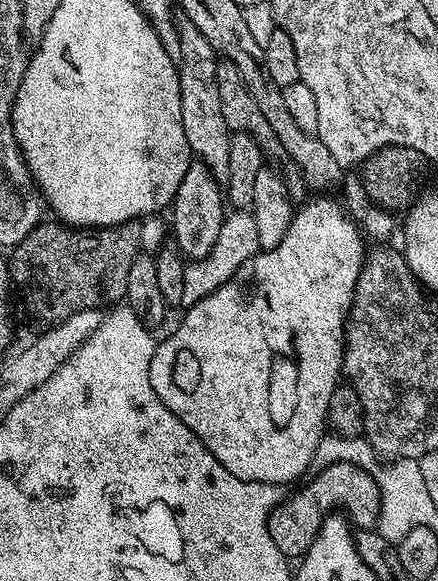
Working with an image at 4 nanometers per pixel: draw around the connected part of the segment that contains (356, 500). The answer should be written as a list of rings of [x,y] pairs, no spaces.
[[[340,462],[320,467],[316,473],[306,486],[298,485],[298,490],[290,498],[288,495],[269,514],[269,535],[271,540],[275,540],[275,548],[293,560],[300,559],[309,551],[321,522],[330,512],[340,512],[357,530],[374,529],[379,520],[379,488],[367,471],[360,470],[354,462]]]

